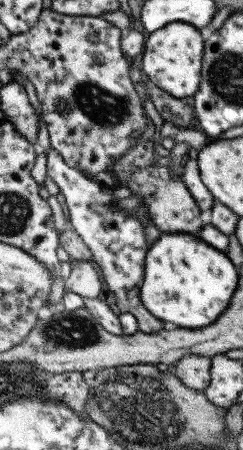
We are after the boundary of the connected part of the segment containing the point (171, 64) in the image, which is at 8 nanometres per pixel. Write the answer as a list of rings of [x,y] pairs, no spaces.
[[[170,22],[148,34],[144,41],[141,65],[142,75],[154,83],[154,86],[174,98],[192,96],[198,90],[200,69],[204,55],[203,32],[186,22]]]

